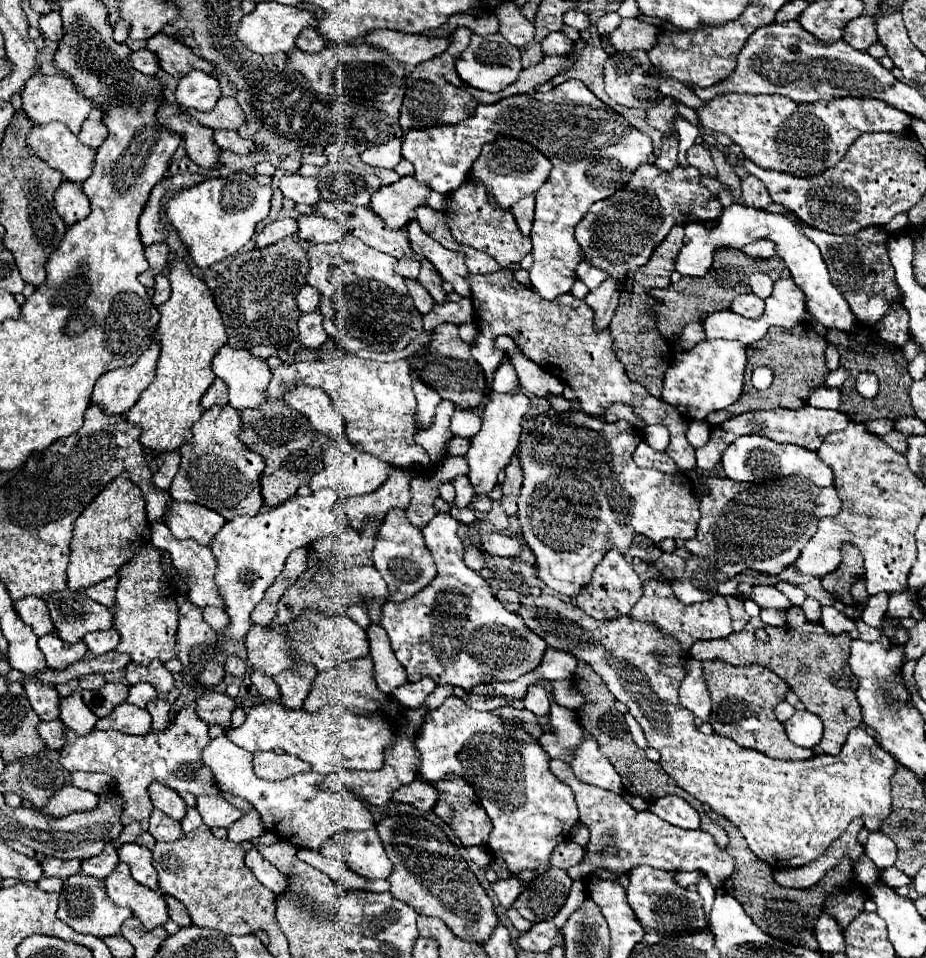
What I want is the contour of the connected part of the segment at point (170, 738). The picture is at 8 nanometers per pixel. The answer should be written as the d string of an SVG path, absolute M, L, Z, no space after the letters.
M186 707L176 715L174 725L166 727L164 731L152 731L144 737L98 729L82 737L66 729L66 743L60 753L60 763L68 771L100 771L112 775L116 779L118 795L124 799L122 823L128 825L130 821L140 821L142 827L148 829L148 817L154 811L154 805L148 799L150 783L158 781L178 793L188 791L196 797L200 793L216 793L216 785L212 785L212 773L208 773L208 767L200 761L200 753L204 745L208 745L208 739L208 725L198 717L194 707Z

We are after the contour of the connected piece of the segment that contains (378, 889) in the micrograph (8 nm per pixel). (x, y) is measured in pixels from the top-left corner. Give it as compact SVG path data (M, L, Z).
M298 849L298 857L302 861L306 861L308 865L320 869L332 881L336 881L338 885L342 885L346 889L366 889L372 893L384 893L390 889L388 881L368 881L368 879L356 875L354 871L350 871L350 867L342 859L322 857L318 851L312 851L312 849Z

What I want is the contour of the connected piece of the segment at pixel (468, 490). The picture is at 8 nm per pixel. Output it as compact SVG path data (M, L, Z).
M456 477L452 483L456 487L456 505L468 507L472 503L472 497L476 495L472 489L472 483L468 481L468 477Z

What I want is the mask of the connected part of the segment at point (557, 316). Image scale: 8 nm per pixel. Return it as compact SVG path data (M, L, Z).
M508 267L488 275L470 275L468 279L472 287L476 321L480 325L480 339L472 345L472 355L484 369L488 387L504 355L494 347L494 337L510 335L528 359L536 361L544 371L556 375L560 381L574 389L580 405L584 405L584 413L602 417L610 405L624 403L632 407L646 425L666 425L670 429L670 442L665 452L680 469L696 469L694 447L686 441L684 435L688 427L686 419L680 417L672 405L666 405L664 399L652 397L644 387L628 379L620 359L612 351L614 341L610 337L610 329L594 327L594 313L584 299L576 299L572 293L564 293L554 301L546 301L536 291L518 283Z

